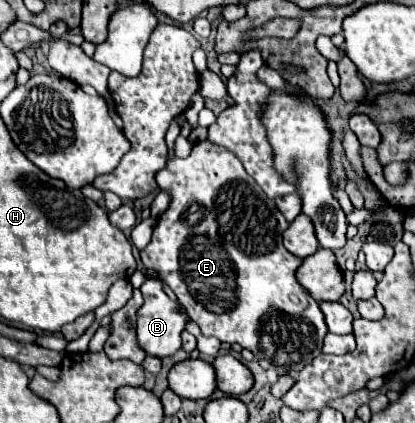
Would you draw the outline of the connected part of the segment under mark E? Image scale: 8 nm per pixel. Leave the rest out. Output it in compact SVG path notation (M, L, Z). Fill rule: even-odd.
M205 139L193 147L189 157L171 159L165 169L157 171L155 180L158 187L171 195L171 203L159 217L149 245L141 251L143 265L161 273L161 279L171 287L205 337L239 343L255 355L263 369L275 367L279 375L297 373L311 363L321 353L327 333L323 313L319 303L295 279L301 259L291 255L281 241L289 223L275 201L267 199L261 187L247 175L243 163L225 147L213 147Z

